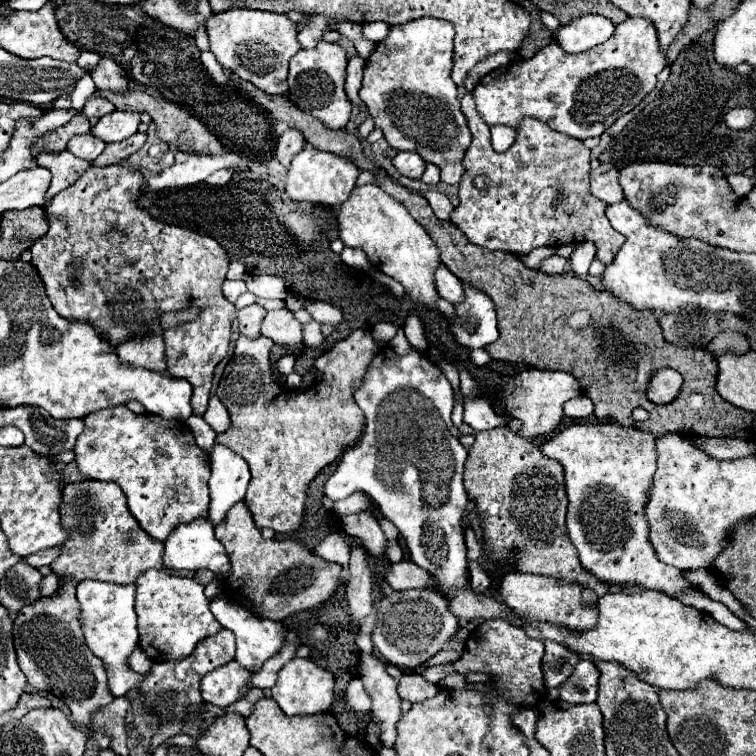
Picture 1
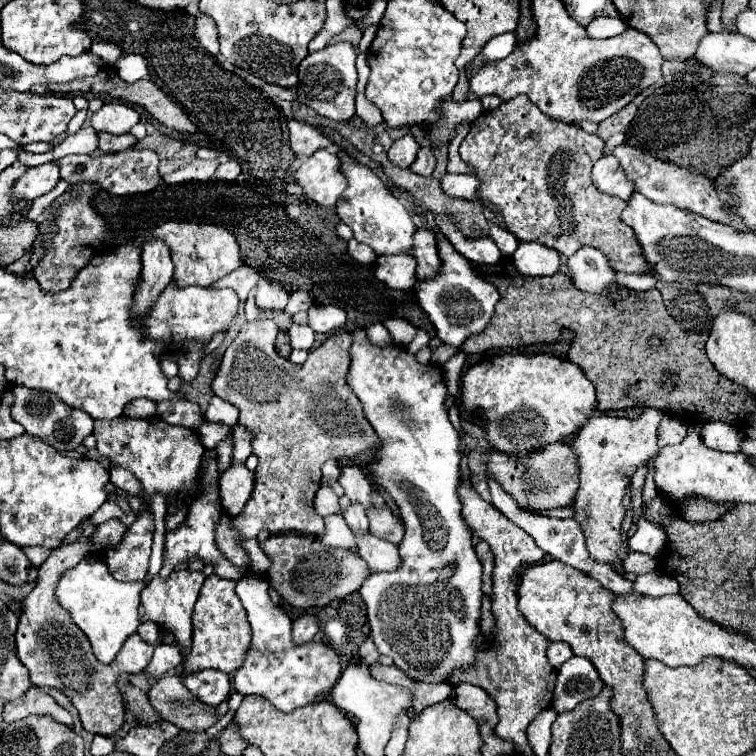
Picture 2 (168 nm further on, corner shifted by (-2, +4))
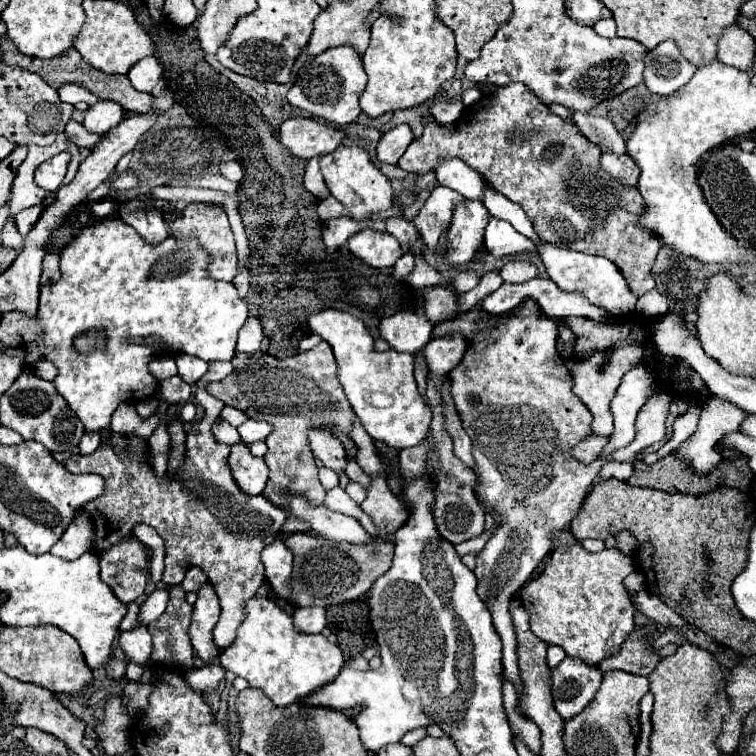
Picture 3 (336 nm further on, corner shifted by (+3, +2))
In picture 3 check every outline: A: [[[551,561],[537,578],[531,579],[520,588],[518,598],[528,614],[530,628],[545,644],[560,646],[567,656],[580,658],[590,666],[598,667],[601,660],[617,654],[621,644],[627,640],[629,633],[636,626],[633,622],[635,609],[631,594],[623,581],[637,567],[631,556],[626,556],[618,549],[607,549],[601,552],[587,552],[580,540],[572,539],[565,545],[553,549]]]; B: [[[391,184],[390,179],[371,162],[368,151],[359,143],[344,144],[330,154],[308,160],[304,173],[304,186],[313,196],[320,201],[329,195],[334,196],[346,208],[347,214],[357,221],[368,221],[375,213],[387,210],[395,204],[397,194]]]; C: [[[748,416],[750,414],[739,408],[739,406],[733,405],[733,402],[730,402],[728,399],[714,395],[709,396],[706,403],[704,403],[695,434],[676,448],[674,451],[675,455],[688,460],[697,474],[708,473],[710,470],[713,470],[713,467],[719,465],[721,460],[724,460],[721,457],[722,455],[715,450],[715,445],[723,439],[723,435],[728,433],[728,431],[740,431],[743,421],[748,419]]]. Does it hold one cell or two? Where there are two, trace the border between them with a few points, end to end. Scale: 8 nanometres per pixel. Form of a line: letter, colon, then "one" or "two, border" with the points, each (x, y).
A: one
B: two, border (320, 157), (318, 160), (319, 169), (330, 194)
C: one

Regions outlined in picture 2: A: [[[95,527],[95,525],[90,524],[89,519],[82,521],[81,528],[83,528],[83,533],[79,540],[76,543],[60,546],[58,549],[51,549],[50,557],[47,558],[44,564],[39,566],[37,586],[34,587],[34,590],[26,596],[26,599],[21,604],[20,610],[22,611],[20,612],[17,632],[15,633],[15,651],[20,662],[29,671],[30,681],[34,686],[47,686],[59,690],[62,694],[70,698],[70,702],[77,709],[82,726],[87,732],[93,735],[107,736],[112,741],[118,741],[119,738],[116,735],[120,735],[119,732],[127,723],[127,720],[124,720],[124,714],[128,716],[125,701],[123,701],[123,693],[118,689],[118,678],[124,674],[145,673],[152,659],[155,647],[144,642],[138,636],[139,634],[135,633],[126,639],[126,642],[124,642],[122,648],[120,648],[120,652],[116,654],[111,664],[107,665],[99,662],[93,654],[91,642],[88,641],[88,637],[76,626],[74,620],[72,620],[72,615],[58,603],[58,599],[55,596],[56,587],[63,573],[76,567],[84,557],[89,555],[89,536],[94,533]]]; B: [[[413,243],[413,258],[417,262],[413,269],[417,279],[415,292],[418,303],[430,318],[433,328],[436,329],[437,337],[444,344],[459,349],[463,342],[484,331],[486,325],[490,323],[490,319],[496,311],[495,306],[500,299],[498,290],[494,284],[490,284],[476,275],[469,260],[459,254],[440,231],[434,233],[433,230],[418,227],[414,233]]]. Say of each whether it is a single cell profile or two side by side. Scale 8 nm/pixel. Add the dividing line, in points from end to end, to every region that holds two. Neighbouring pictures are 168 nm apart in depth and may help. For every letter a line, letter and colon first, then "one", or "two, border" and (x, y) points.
A: one
B: two, border (436, 233), (436, 247), (441, 259), (441, 266), (433, 278), (417, 282)

